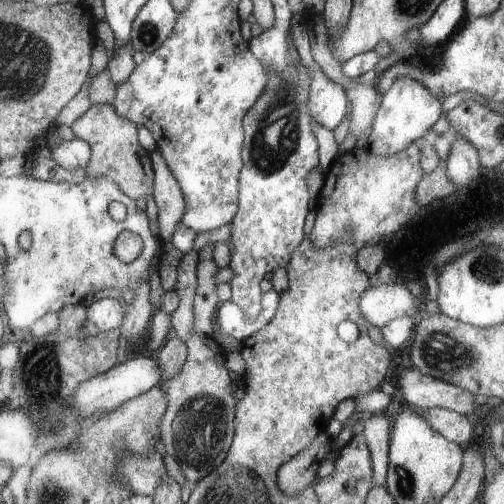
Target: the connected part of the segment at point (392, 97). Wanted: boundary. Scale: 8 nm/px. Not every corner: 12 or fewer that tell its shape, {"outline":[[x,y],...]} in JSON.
{"outline":[[397,78],[367,136],[391,158],[441,118],[439,100]]}

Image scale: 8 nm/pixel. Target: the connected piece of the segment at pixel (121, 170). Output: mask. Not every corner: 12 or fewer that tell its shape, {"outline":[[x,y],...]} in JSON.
{"outline":[[93,104],[71,130],[91,148],[85,176],[153,198],[139,128]]}

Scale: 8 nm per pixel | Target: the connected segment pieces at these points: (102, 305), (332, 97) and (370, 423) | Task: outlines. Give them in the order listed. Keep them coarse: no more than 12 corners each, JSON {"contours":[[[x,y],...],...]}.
{"contours":[[[115,298],[89,304],[87,322],[111,332],[125,318],[125,304]],[[295,14],[291,42],[311,72],[309,114],[333,132],[347,114],[343,86],[311,60],[307,24]],[[375,414],[363,422],[371,450],[373,484],[385,486],[393,416]]]}

